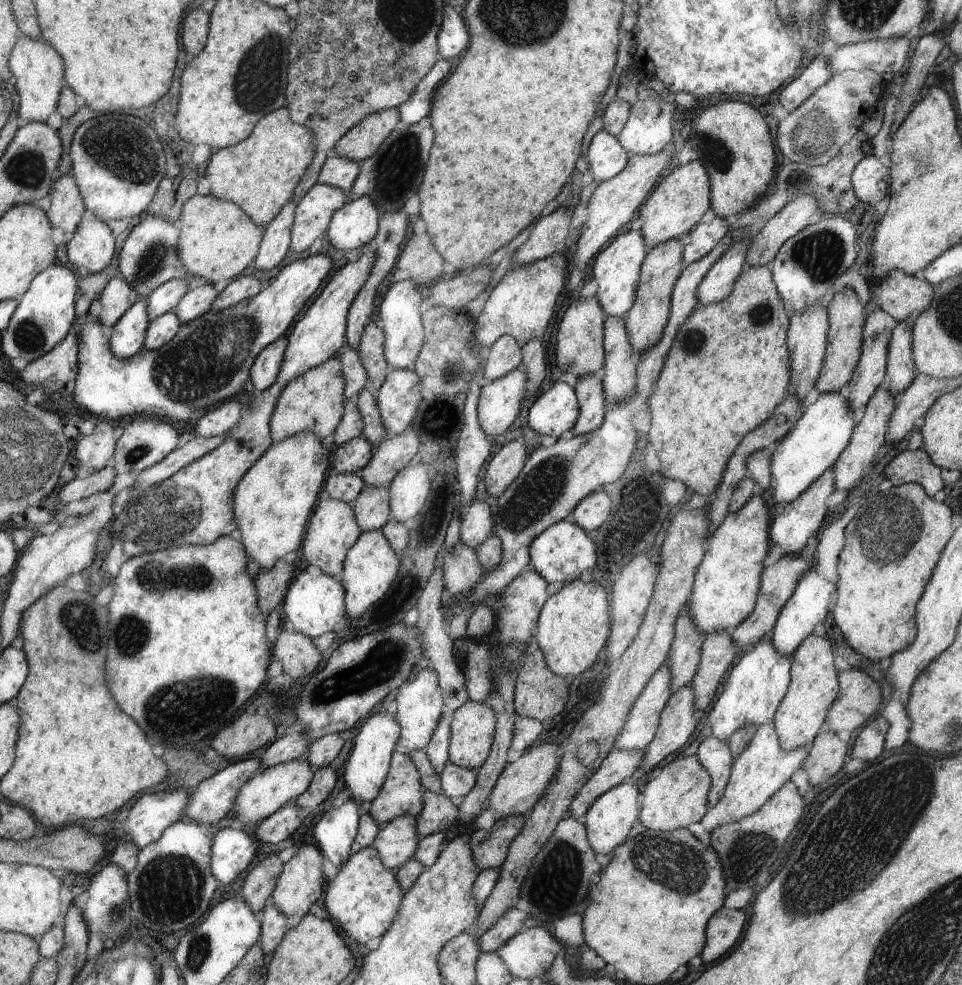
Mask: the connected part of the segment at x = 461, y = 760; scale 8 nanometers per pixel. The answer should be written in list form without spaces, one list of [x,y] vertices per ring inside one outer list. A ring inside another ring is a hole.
[[[466,702],[452,714],[451,737],[449,743],[449,762],[458,767],[477,772],[489,759],[492,751],[493,739],[497,729],[497,714],[484,702]]]

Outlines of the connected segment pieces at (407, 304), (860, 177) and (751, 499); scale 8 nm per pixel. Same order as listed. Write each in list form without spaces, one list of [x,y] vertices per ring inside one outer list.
[[[412,279],[395,282],[388,288],[378,306],[379,325],[385,334],[384,356],[392,369],[412,368],[424,342],[422,314],[418,309],[422,296],[417,288]]]
[[[873,154],[855,166],[851,181],[859,200],[872,206],[888,194],[888,168]]]
[[[748,476],[743,478],[733,490],[729,504],[729,513],[718,525],[706,546],[705,558],[697,568],[696,578],[693,582],[693,594],[688,602],[688,610],[693,616],[696,626],[704,633],[710,631],[732,631],[740,623],[744,622],[752,614],[756,604],[756,594],[760,594],[761,574],[764,568],[764,560],[770,550],[770,510],[764,498],[754,494],[756,481]]]

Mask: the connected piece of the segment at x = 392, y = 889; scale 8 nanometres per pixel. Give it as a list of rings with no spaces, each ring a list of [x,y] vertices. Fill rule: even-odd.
[[[371,847],[362,848],[351,855],[336,878],[326,886],[324,906],[332,920],[335,920],[352,940],[366,945],[368,940],[379,941],[393,926],[403,899],[405,891],[400,887],[395,872],[386,868],[380,854]]]

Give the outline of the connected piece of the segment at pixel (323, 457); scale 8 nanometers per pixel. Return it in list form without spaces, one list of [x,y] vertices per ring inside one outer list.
[[[303,431],[290,436],[289,439],[274,443],[237,485],[233,493],[233,510],[237,528],[242,533],[240,539],[246,546],[246,552],[260,565],[261,570],[272,569],[274,564],[282,560],[282,556],[292,558],[296,554],[298,546],[305,540],[304,534],[308,531],[306,524],[309,524],[316,508],[316,498],[320,490],[323,490],[322,486],[325,486],[328,468],[330,468],[330,450],[322,444],[320,437],[311,431]]]

